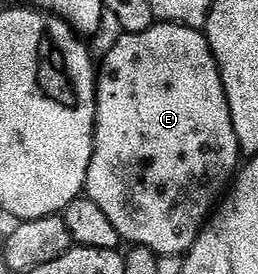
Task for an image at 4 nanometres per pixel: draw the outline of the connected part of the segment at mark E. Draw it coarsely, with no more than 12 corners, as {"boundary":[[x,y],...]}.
{"boundary":[[201,30],[98,65],[86,196],[187,254],[241,164]]}

